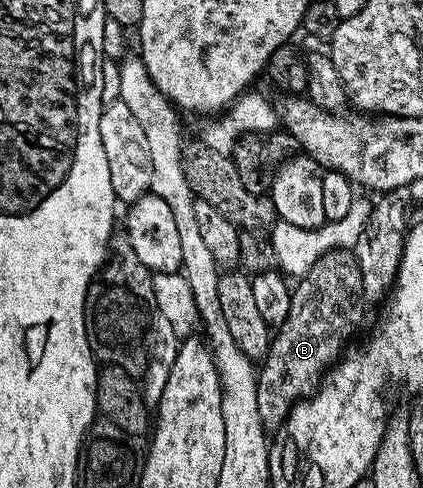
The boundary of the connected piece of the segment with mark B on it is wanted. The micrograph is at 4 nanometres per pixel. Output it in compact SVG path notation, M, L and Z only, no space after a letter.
M350 249L323 254L296 282L299 283L294 283L291 291L289 316L274 331L271 349L257 370L257 412L267 432L278 431L295 405L318 390L327 371L348 349L347 341L363 318L356 303L361 298L361 272Z

